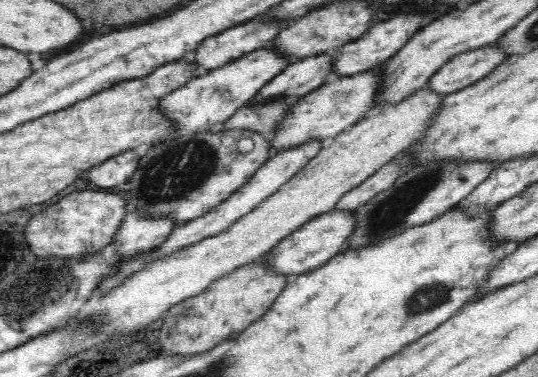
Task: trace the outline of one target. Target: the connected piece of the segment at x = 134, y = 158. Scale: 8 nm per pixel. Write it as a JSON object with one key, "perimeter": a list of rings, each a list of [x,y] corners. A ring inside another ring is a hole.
{"perimeter":[[[135,150],[122,152],[117,156],[113,156],[113,158],[109,158],[103,164],[93,166],[86,174],[88,179],[93,184],[97,184],[99,188],[113,188],[117,184],[127,182],[135,174],[135,170],[139,166],[139,159],[140,157]]]}

